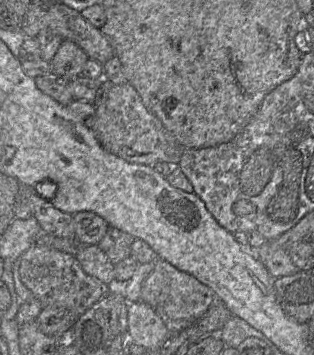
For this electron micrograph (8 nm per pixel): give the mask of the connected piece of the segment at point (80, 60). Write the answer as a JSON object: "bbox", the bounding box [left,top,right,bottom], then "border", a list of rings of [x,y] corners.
{"bbox":[51,40,89,80],"border":[[[63,40],[51,63],[51,72],[65,80],[80,76],[80,73],[89,60],[86,52],[76,43]]]}

